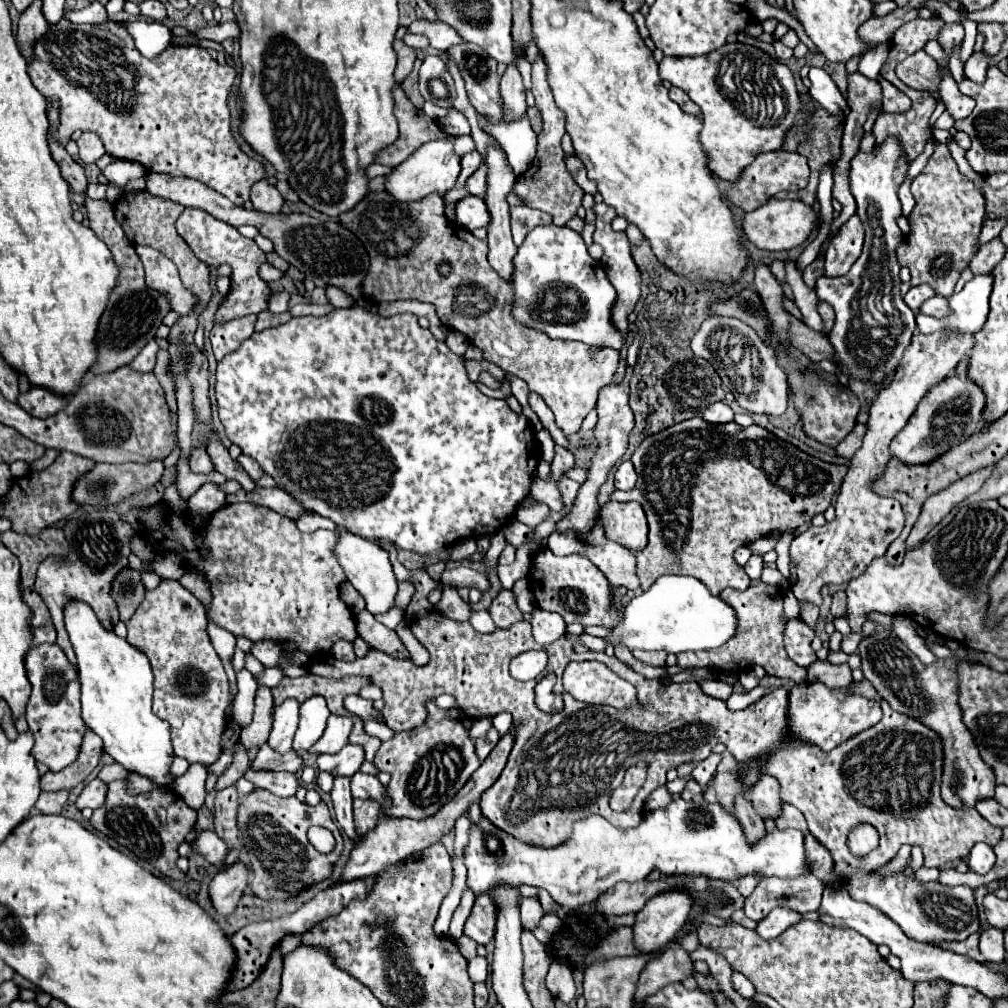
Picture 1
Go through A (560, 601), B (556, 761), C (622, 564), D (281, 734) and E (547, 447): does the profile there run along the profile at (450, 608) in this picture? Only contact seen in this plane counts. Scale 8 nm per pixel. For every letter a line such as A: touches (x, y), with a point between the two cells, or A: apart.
A: apart
B: touches (449, 617)
C: apart
D: apart
E: apart

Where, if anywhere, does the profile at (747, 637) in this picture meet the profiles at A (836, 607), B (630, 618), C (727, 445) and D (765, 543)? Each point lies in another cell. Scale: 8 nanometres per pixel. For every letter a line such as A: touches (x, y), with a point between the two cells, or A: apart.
A: apart
B: touches (728, 639)
C: touches (734, 588)
D: apart

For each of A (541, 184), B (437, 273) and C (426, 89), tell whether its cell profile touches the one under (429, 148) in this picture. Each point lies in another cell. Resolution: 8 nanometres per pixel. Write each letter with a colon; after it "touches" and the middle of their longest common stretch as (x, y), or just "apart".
A: apart
B: touches (412, 201)
C: apart

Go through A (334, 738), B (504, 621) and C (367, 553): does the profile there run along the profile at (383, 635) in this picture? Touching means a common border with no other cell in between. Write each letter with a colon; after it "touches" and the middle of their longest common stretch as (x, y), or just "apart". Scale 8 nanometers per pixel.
A: apart
B: apart
C: touches (369, 612)

